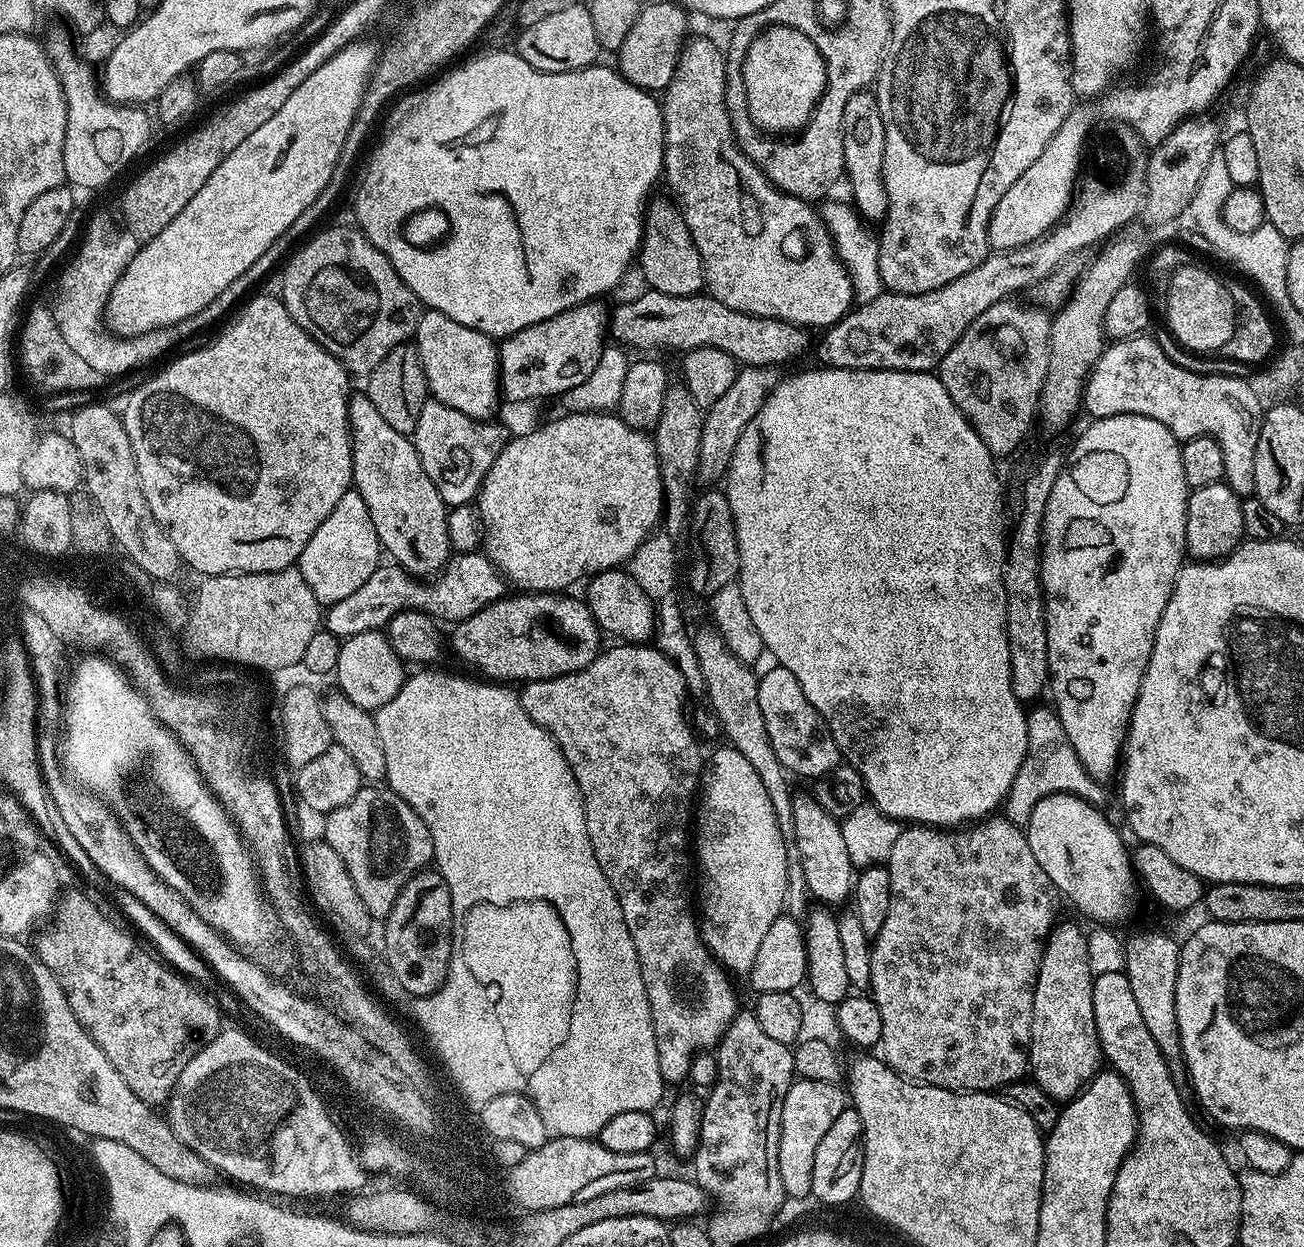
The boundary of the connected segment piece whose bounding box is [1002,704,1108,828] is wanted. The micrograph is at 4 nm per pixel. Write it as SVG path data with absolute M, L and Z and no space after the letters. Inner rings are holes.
M1043 704L1035 705L1028 712L1028 748L1026 758L1016 779L1012 783L1010 794L1002 805L1005 819L1019 827L1025 827L1034 810L1034 806L1042 798L1055 793L1075 794L1087 803L1097 807L1105 807L1108 800L1107 788L1101 781L1092 775L1082 766L1081 759L1071 746L1066 732L1062 729L1060 717L1055 709L1044 707Z

